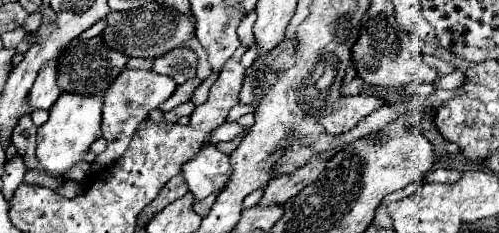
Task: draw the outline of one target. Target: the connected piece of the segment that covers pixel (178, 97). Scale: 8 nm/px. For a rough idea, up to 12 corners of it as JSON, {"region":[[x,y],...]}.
{"region":[[197,77],[175,89],[165,103],[159,105],[163,113],[189,101],[201,81]]}

